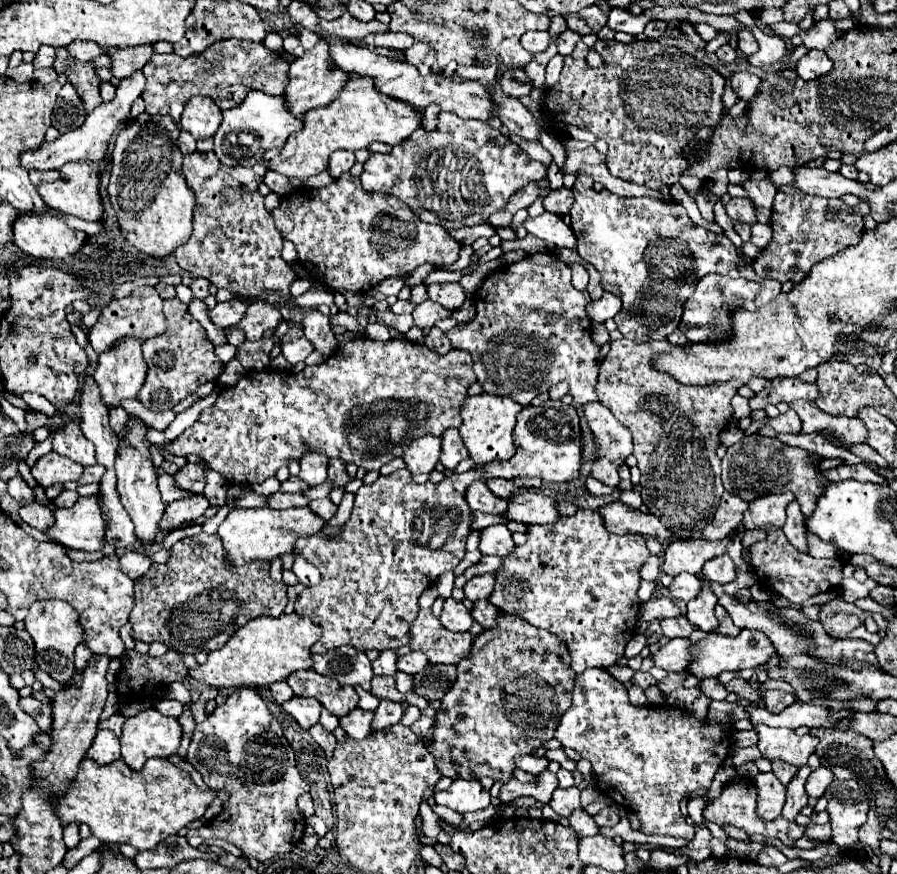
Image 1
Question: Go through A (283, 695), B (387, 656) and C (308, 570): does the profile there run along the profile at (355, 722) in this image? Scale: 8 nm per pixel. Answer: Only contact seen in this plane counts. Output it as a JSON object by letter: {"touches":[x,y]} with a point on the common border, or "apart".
{"A":"apart","B":"apart","C":"apart"}

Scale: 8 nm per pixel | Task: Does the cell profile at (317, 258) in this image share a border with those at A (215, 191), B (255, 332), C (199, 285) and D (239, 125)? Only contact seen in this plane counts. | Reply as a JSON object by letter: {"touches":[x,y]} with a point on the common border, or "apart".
{"A":{"touches":[275,226]},"B":"apart","C":"apart","D":"apart"}

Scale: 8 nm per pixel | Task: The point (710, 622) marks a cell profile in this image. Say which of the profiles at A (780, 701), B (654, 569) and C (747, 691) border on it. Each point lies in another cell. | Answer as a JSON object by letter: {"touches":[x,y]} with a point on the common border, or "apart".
{"A":"apart","B":"apart","C":"apart"}

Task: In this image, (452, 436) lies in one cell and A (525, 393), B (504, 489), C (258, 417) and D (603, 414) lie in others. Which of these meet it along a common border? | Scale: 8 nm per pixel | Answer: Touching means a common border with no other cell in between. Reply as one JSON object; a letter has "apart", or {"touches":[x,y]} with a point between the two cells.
{"A":"apart","B":"apart","C":{"touches":[448,428]},"D":"apart"}

